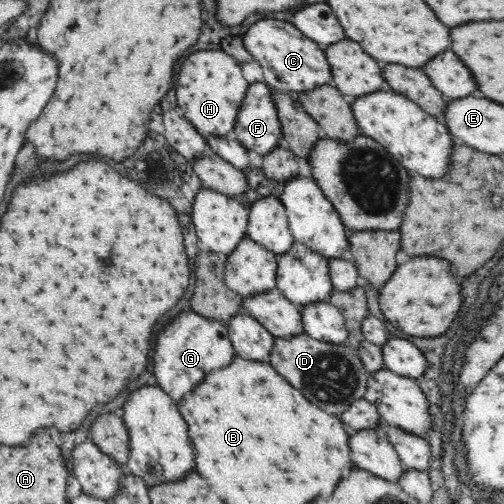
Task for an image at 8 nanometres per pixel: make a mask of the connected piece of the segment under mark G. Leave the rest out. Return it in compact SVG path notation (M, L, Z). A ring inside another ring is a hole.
M178 314L170 326L162 326L154 346L154 376L158 386L174 400L180 400L190 388L204 380L216 368L230 364L234 348L228 338L224 321L198 316L198 314Z

